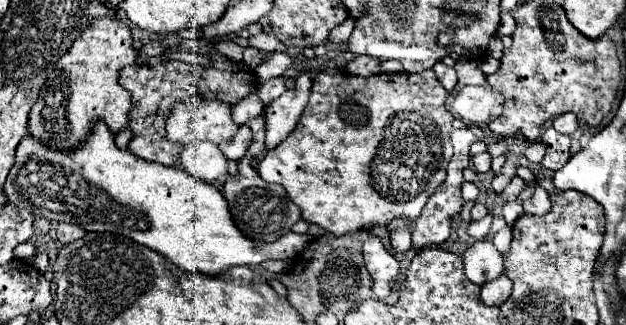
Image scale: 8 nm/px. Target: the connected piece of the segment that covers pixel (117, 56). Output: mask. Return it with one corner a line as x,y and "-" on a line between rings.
94,18
90,26
72,42
68,52
56,62
56,68
52,74
48,74
40,96
36,100
36,106
30,110
30,120
28,120
28,130
34,134
38,140
60,148
68,150
80,144
88,134
94,124
94,120
104,120
112,132
118,132
128,126
128,110
130,110
130,94
118,84
118,70
126,64
136,64
138,52
132,46
132,34
130,26
122,22
120,18

